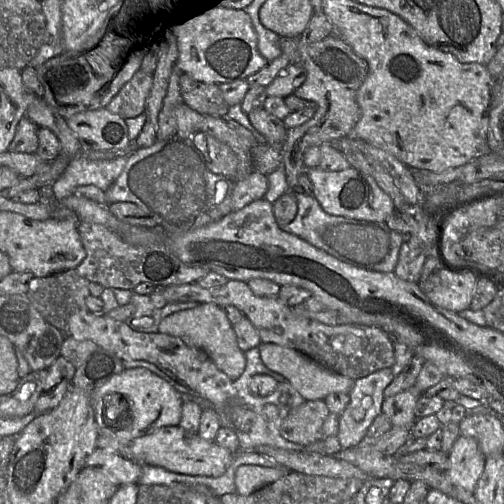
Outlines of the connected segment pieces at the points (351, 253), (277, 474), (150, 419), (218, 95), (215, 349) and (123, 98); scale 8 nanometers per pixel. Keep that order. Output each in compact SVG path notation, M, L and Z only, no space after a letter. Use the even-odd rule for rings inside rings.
M295 192L295 197L297 214L292 222L281 226L282 230L300 237L316 248L357 268L376 272L394 272L399 251L406 241L406 236L389 229L385 222L362 221L330 215L322 209L312 195Z
M241 465L235 473L236 492L244 496L250 495L266 485L277 481L287 472L290 471L280 466Z
M144 367L124 369L121 373L112 376L106 383L90 392L90 401L99 435L112 437L123 445L129 445L132 440L153 433L161 427L179 425L184 404L180 392L166 380ZM110 394L119 394L127 402L126 420L120 425L117 423L113 426L111 418L104 415L103 400L106 395ZM129 417L131 418L130 423L128 422Z
M187 74L179 78L183 102L202 115L225 118L229 106L225 102L218 84L199 82Z
M202 303L194 308L170 314L161 320L158 331L178 337L184 342L205 351L217 368L233 381L238 379L245 370L245 353L238 346L234 328L223 307L217 304Z
M141 69L107 106L124 120L135 118L145 112L146 101L154 82L154 74Z

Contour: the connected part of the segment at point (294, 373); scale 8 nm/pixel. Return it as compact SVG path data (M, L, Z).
M260 343L258 347L265 366L283 375L305 400L324 400L331 393L349 394L354 387L355 380L325 368L295 349L273 343Z

